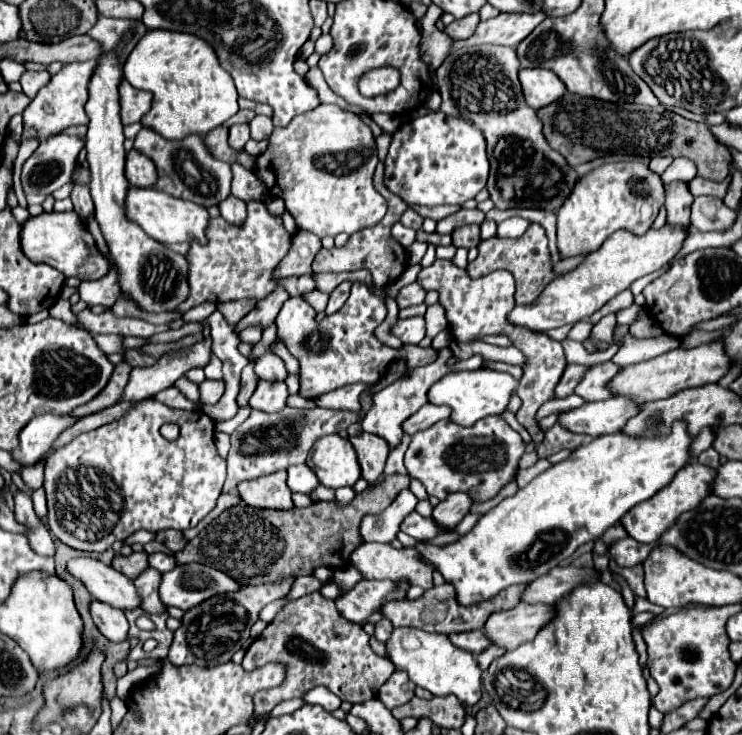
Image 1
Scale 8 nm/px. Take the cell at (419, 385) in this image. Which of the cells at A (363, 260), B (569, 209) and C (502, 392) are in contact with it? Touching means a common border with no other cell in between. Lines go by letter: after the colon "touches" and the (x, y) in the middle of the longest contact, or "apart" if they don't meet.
A: apart
B: apart
C: touches (446, 374)

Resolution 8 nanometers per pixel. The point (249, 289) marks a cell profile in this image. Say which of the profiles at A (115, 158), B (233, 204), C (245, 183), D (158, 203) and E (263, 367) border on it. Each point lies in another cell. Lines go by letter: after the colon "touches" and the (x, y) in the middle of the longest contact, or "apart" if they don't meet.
A: touches (187, 282)
B: touches (231, 222)
C: touches (257, 200)
D: touches (204, 234)
E: apart

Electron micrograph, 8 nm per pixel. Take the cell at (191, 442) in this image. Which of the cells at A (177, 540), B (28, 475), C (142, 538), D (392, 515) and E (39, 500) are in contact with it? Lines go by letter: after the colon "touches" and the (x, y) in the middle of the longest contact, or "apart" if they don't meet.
A: touches (169, 528)
B: touches (43, 475)
C: touches (138, 530)
D: apart
E: touches (46, 500)

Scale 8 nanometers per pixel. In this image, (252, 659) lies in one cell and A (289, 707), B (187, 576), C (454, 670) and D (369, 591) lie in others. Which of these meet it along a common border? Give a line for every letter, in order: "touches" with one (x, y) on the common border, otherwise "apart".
A: touches (284, 700)
B: apart
C: touches (390, 662)
D: touches (343, 615)

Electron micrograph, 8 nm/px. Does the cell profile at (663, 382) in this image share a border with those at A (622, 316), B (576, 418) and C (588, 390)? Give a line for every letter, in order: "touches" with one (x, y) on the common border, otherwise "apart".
A: apart
B: touches (627, 398)
C: touches (609, 381)

